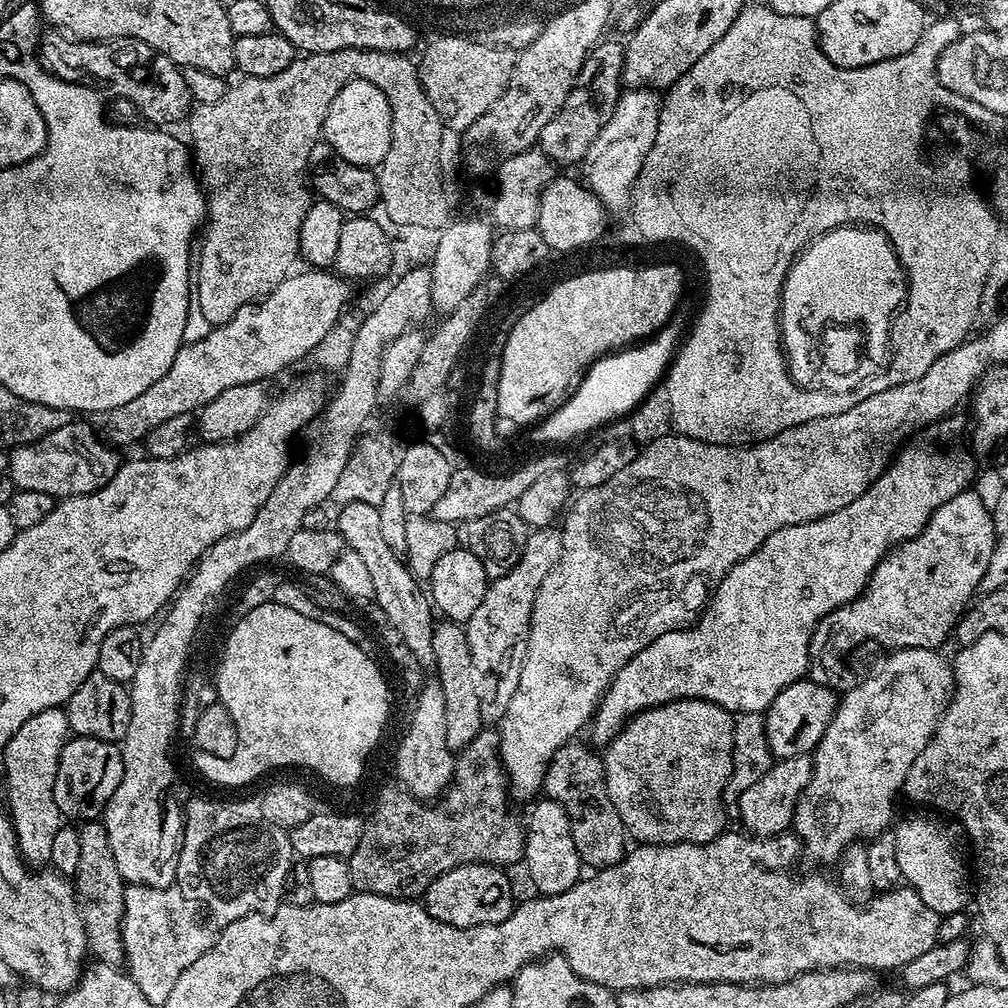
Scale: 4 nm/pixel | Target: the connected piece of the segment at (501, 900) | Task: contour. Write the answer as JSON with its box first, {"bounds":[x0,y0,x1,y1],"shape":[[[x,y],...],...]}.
{"bounds":[422,864,514,928],"shape":[[[463,864],[454,870],[446,870],[446,874],[430,882],[422,897],[423,906],[431,916],[438,918],[438,922],[446,922],[459,928],[506,922],[506,918],[510,918],[512,913],[514,899],[512,900],[512,884],[504,872],[507,871],[503,867],[494,864]]]}

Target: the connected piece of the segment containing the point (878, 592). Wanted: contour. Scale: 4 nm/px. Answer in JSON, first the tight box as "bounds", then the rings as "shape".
{"bounds":[808,490,997,694],"shape":[[[975,490],[959,492],[954,498],[950,498],[950,502],[938,506],[936,513],[928,519],[928,524],[913,540],[895,545],[878,562],[874,574],[868,579],[867,588],[857,600],[837,608],[812,631],[812,641],[808,647],[810,679],[840,694],[849,692],[857,684],[858,675],[856,676],[855,670],[850,665],[843,664],[843,650],[832,645],[839,642],[840,636],[852,644],[864,644],[872,636],[873,642],[881,644],[884,650],[939,649],[939,644],[947,636],[949,639],[953,635],[957,620],[964,615],[970,601],[977,595],[982,574],[986,574],[986,566],[990,562],[990,554],[994,554],[997,539],[991,511],[983,505]]]}

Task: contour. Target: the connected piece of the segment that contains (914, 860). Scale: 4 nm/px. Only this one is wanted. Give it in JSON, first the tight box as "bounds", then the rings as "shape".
{"bounds":[894,814,970,916],"shape":[[[928,814],[932,816],[908,816],[900,825],[897,823],[895,825],[894,831],[896,833],[896,849],[898,850],[898,866],[900,867],[900,875],[902,877],[903,883],[907,887],[914,889],[918,894],[918,898],[922,898],[922,902],[926,902],[926,906],[930,906],[930,910],[942,916],[949,916],[955,912],[963,912],[969,907],[970,904],[970,884],[968,888],[968,872],[970,876],[970,860],[964,857],[964,848],[960,845],[960,836],[962,840],[962,828],[959,823],[953,822],[951,819],[945,818],[940,814]]]}

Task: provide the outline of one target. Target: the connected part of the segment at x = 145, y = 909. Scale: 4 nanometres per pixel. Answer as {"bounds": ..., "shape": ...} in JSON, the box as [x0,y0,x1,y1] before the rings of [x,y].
{"bounds":[122,884,214,1006],"shape":[[[128,884],[124,890],[124,923],[122,937],[128,943],[128,965],[132,981],[146,994],[154,1006],[163,1006],[174,990],[174,982],[182,978],[186,966],[194,966],[214,939],[196,921],[197,909],[178,886],[151,888],[145,884]]]}

